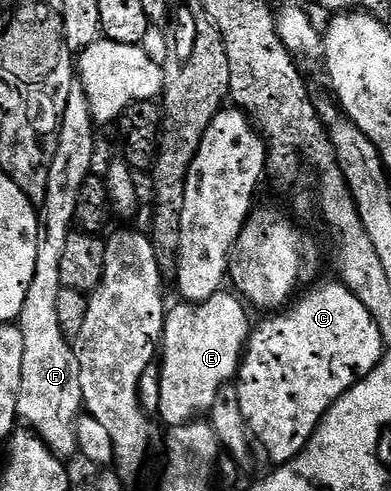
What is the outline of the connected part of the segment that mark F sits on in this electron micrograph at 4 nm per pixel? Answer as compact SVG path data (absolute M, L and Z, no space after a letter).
M82 88L72 89L65 108L65 116L61 120L57 156L53 156L53 168L49 168L47 195L41 203L41 237L37 248L37 272L33 272L33 284L29 284L29 296L25 296L25 308L17 319L25 344L25 356L21 366L18 417L22 421L24 418L27 421L24 423L40 438L46 440L51 449L60 456L68 456L67 454L75 454L78 451L76 426L85 410L81 392L81 363L75 354L74 345L63 332L63 325L59 319L58 297L65 288L61 280L61 260L65 256L65 244L76 225L77 200L81 196L81 188L85 180L93 174L91 165L95 162L95 129L97 129L97 123L91 114L87 94Z

